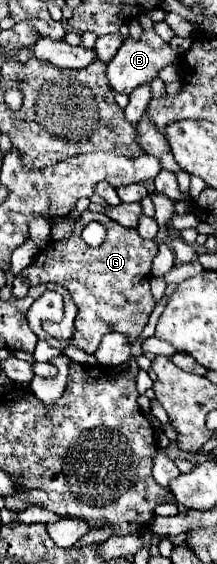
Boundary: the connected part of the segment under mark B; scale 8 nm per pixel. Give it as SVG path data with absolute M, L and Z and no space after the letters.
M144 30L142 36L138 40L134 40L132 36L128 36L122 46L118 48L116 56L108 62L108 82L116 92L124 92L130 94L138 84L146 84L152 82L152 78L168 64L174 64L176 60L176 52L170 48L168 42L164 42L154 30Z

